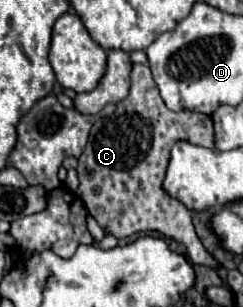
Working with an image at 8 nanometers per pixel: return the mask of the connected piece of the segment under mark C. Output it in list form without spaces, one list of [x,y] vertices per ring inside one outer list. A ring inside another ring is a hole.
[[[136,63],[130,81],[130,95],[116,105],[116,111],[110,117],[98,119],[92,125],[88,145],[78,157],[76,171],[80,187],[76,197],[86,205],[88,213],[98,221],[104,233],[120,239],[142,231],[158,231],[182,241],[192,263],[216,267],[218,263],[208,255],[194,231],[192,213],[178,199],[172,199],[162,191],[172,145],[186,139],[194,145],[214,147],[212,119],[198,111],[170,111],[160,97],[148,65]]]

